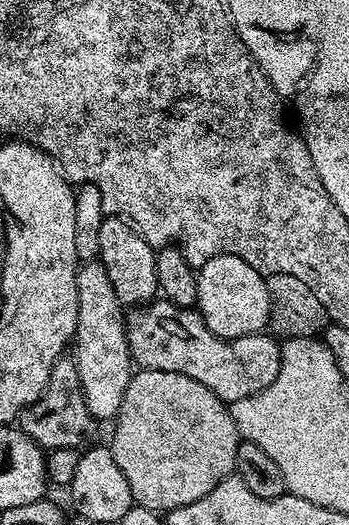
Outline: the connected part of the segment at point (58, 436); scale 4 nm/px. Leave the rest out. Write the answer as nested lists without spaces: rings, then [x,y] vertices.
[[[63,357],[56,361],[42,398],[37,399],[18,416],[16,426],[39,447],[51,451],[69,447],[81,448],[87,442],[85,439],[96,426],[96,420],[86,404],[84,389],[80,385],[80,373],[76,373],[73,358]]]

